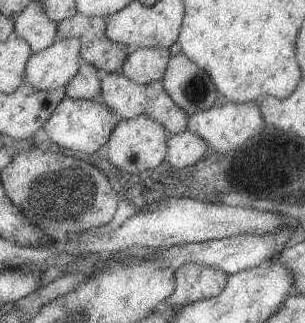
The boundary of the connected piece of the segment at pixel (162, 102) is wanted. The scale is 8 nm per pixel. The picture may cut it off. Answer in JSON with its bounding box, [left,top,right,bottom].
[102,72,189,135]

